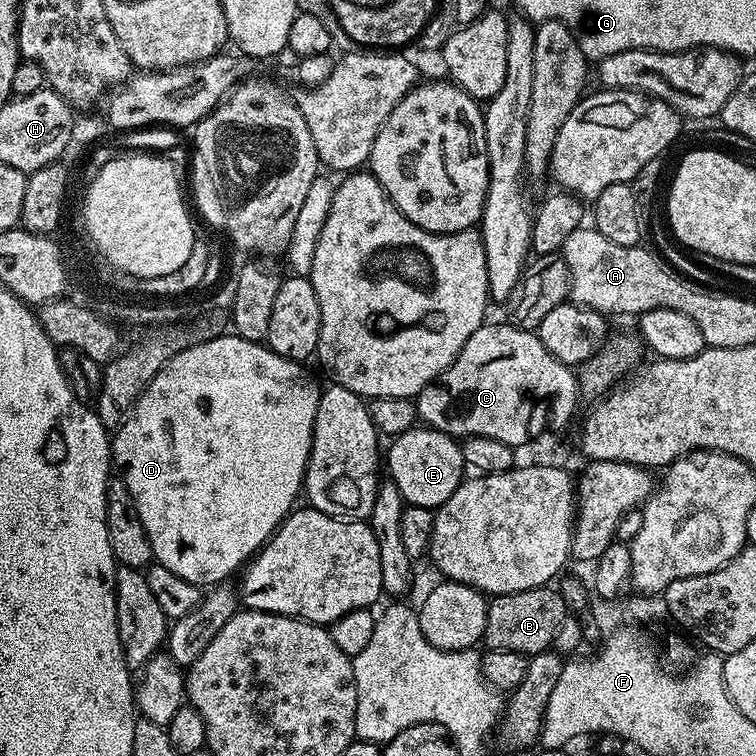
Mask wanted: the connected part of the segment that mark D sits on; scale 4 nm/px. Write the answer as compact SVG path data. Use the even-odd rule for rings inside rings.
M221 334L212 340L201 340L198 344L183 348L178 355L170 357L162 370L158 370L128 417L120 423L111 437L112 458L118 469L119 479L124 480L130 494L134 494L134 506L138 506L138 518L142 518L142 526L146 526L155 563L166 566L166 570L174 570L178 578L186 578L186 582L191 584L216 586L227 581L231 572L239 573L272 539L272 533L284 523L289 512L293 511L297 503L296 495L301 495L304 472L308 469L308 455L312 449L314 418L318 414L322 388L321 385L316 385L315 378L303 367L303 363L280 357L263 343L244 340L235 334Z

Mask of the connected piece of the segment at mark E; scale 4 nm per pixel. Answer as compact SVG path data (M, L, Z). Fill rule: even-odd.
M417 426L395 437L386 448L386 472L404 496L405 505L441 508L466 478L464 455L457 437L437 428Z

